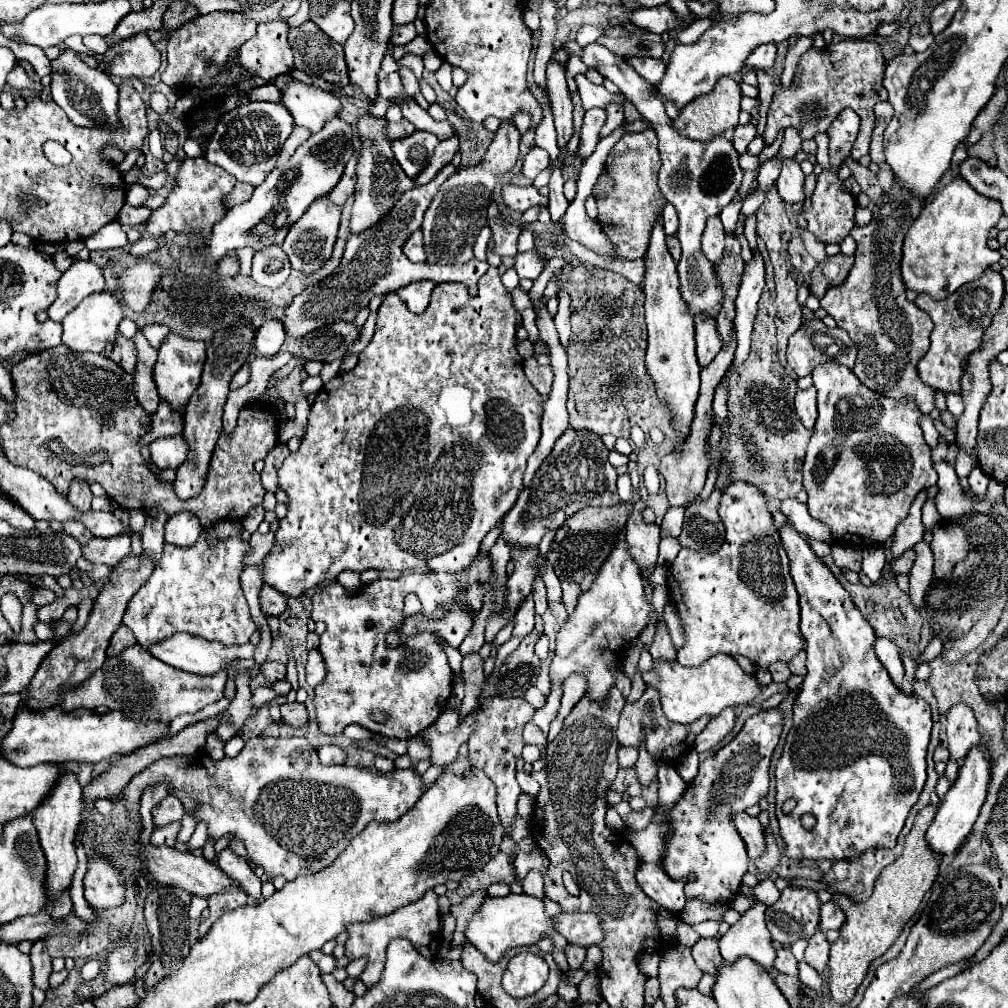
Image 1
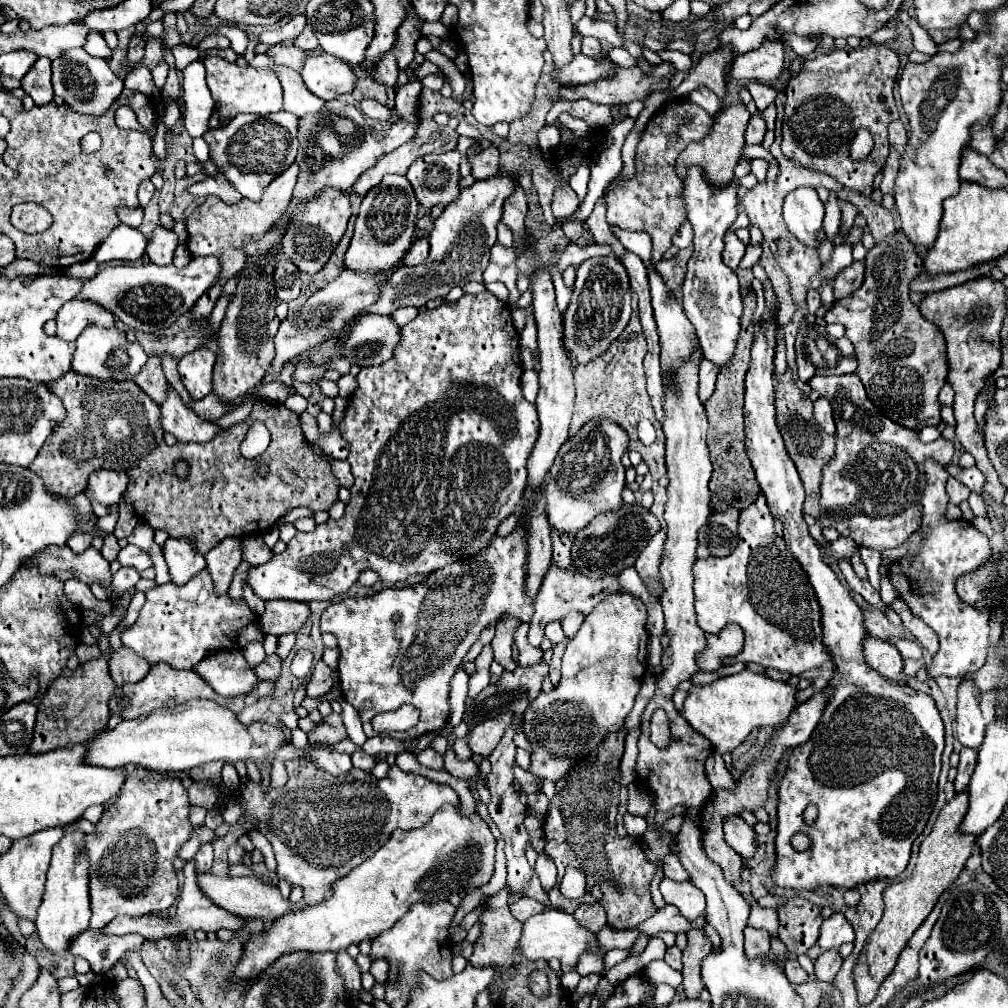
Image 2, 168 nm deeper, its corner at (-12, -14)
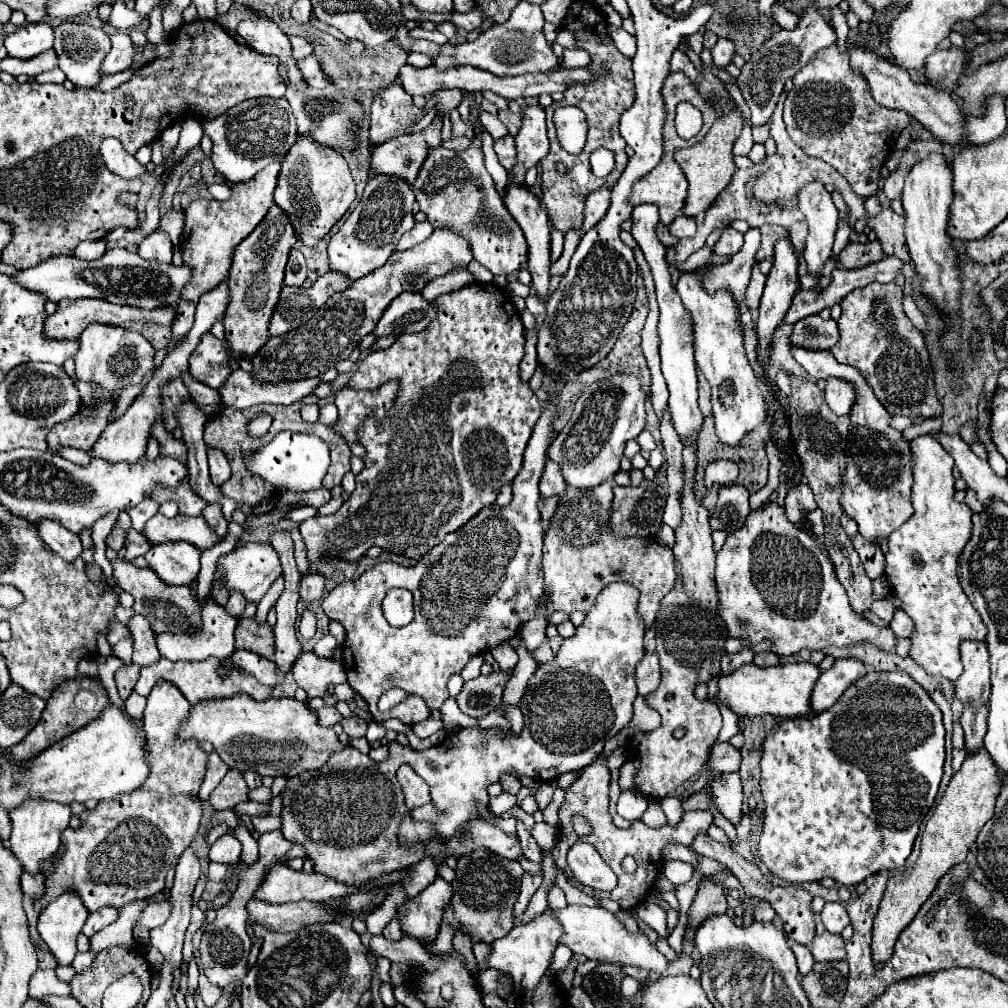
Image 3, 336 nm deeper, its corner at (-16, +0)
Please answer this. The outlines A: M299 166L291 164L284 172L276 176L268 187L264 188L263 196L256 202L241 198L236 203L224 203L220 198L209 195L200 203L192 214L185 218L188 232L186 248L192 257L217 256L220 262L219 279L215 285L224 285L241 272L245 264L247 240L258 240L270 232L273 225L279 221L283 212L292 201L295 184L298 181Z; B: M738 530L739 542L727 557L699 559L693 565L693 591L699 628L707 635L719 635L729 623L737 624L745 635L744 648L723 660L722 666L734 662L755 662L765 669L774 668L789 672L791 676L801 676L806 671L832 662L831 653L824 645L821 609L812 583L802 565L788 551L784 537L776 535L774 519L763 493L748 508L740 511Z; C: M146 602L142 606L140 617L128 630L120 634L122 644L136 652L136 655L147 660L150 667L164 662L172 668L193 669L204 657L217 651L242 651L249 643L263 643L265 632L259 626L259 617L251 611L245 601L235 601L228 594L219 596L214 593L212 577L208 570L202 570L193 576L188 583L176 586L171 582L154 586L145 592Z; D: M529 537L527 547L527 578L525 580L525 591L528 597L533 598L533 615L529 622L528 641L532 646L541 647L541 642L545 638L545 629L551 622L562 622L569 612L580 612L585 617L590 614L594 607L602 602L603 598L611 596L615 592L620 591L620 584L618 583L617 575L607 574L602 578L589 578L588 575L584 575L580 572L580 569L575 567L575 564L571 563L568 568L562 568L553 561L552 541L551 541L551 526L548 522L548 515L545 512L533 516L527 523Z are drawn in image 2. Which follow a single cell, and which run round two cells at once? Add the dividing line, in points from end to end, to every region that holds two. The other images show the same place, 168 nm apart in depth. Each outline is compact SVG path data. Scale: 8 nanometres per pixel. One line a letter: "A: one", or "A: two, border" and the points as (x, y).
A: one
B: one
C: one
D: two, border (553, 561), (547, 567), (534, 598)

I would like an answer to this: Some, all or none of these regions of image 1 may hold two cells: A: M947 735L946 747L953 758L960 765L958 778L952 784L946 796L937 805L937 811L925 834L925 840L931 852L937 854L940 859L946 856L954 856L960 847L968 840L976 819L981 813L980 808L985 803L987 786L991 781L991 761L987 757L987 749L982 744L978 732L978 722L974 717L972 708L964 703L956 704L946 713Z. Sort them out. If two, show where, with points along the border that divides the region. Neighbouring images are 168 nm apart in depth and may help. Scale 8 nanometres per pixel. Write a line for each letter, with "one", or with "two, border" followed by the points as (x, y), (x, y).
A: two, border (982, 744), (974, 746), (967, 753), (961, 765)

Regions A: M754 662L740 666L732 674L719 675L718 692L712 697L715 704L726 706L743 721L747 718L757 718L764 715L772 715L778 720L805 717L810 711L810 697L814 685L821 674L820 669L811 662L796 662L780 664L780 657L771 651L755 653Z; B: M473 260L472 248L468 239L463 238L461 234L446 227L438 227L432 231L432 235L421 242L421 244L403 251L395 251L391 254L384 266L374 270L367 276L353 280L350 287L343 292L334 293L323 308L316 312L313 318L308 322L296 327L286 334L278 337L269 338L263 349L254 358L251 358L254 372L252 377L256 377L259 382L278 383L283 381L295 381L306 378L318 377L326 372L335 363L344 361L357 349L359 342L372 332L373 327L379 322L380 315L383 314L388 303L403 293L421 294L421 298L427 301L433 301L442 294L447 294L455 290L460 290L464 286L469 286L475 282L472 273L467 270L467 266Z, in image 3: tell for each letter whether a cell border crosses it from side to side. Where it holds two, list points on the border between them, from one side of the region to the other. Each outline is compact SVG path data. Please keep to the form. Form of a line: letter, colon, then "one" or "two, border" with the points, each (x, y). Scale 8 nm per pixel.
A: two, border (753, 663), (761, 666), (779, 665)
B: two, border (466, 269), (455, 269), (435, 277), (419, 293)

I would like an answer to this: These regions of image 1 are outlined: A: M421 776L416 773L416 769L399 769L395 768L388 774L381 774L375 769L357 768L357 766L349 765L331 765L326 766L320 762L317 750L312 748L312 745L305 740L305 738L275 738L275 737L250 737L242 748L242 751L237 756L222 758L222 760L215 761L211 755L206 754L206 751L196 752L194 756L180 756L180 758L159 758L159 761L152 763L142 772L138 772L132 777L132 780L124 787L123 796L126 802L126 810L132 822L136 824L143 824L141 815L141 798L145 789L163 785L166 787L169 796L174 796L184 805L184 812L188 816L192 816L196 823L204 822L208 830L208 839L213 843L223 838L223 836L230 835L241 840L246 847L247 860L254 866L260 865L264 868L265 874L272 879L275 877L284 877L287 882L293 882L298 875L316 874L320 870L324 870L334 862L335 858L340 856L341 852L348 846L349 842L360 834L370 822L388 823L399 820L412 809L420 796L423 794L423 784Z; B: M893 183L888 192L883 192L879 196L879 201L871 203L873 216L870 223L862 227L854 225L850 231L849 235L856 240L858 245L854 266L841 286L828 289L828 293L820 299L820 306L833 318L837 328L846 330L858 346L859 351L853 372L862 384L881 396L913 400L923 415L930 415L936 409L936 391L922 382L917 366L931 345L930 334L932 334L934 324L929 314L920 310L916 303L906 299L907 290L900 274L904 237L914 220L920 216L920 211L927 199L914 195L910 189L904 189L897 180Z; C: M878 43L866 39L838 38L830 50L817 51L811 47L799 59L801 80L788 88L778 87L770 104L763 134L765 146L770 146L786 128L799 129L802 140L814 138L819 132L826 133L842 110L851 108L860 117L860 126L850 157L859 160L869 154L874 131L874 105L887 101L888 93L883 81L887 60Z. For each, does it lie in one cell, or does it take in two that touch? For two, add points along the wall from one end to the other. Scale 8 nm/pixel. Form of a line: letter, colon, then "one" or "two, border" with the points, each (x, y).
A: one
B: one
C: one

